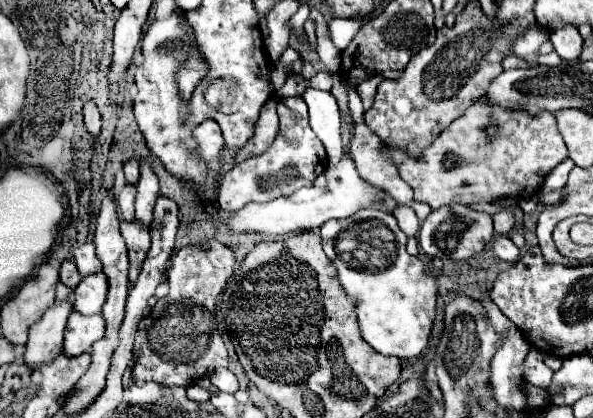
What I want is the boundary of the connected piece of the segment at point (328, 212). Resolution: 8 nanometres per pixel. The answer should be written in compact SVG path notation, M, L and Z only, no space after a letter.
M350 134L344 135L343 139L345 139L343 161L339 165L327 167L327 171L325 171L327 187L323 187L323 189L321 187L303 187L303 189L295 191L291 197L277 197L269 203L249 203L227 219L229 231L233 235L261 233L261 235L267 235L269 239L271 239L271 235L283 237L283 235L291 235L295 231L319 229L329 219L347 219L351 215L355 215L359 209L379 205L385 197L385 191L359 177L355 163L349 157Z

